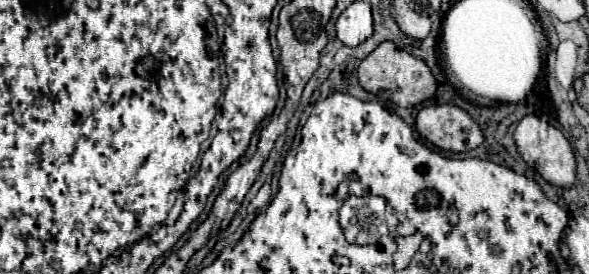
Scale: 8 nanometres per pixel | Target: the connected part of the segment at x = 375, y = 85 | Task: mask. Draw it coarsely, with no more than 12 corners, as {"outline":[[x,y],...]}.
{"outline":[[382,42],[360,62],[366,92],[402,108],[436,92],[426,62]]}

